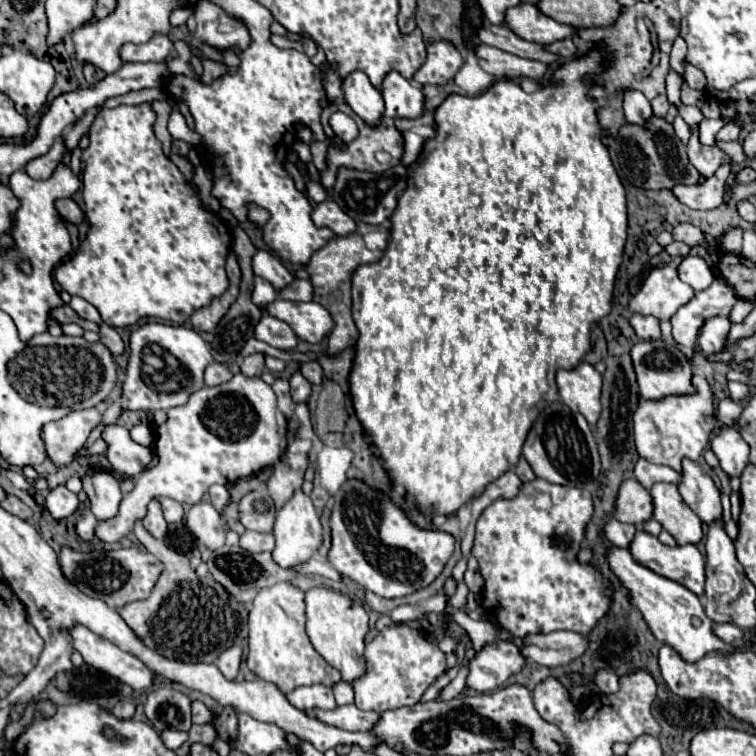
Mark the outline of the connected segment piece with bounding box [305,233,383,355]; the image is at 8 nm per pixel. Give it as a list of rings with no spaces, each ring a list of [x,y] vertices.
[[[351,233],[347,237],[333,237],[307,263],[305,269],[307,269],[311,285],[313,285],[313,301],[327,307],[327,311],[331,311],[331,317],[335,319],[335,327],[329,333],[329,349],[327,349],[329,355],[339,355],[339,351],[345,351],[347,347],[351,347],[357,341],[359,331],[351,319],[351,277],[359,265],[373,263],[381,255],[383,255],[383,251],[367,249],[363,239],[357,233]]]

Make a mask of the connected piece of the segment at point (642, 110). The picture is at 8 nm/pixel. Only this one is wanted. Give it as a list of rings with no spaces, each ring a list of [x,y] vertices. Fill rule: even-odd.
[[[625,91],[625,99],[623,99],[623,109],[625,109],[625,119],[633,125],[643,125],[647,123],[647,119],[651,119],[651,103],[647,101],[647,97],[639,91]]]

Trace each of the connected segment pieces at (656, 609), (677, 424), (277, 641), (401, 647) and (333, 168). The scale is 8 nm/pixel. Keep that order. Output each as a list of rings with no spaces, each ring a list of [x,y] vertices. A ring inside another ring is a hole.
[[[613,545],[607,549],[607,559],[609,559],[609,569],[629,591],[629,601],[639,609],[639,613],[643,615],[643,619],[649,625],[649,629],[653,631],[653,635],[659,641],[671,645],[685,661],[691,661],[691,663],[699,661],[705,653],[715,651],[715,649],[731,651],[731,647],[727,643],[723,643],[719,637],[713,635],[713,631],[711,631],[713,623],[711,623],[711,619],[707,619],[703,605],[693,591],[689,591],[681,583],[675,583],[675,581],[661,577],[661,575],[653,573],[651,569],[639,565],[637,561],[633,561],[633,557],[627,549]]]
[[[693,375],[695,391],[689,395],[669,395],[659,401],[639,399],[639,407],[633,415],[635,425],[635,447],[637,453],[655,463],[655,465],[669,465],[675,471],[681,471],[681,459],[699,459],[703,449],[709,443],[709,435],[717,425],[713,415],[713,391],[709,381],[703,375]]]
[[[275,583],[263,587],[249,607],[249,669],[267,683],[275,683],[279,691],[289,693],[299,685],[335,685],[341,681],[339,671],[331,667],[311,645],[305,633],[303,591],[293,583]]]
[[[389,615],[377,621],[379,635],[365,647],[365,675],[355,679],[355,705],[365,711],[387,711],[405,705],[419,703],[423,691],[447,669],[445,655],[437,643],[425,637],[425,631],[409,629],[405,625],[395,627]]]
[[[335,103],[329,105],[329,107],[325,107],[323,113],[321,113],[321,125],[323,125],[323,129],[325,129],[327,137],[329,137],[327,169],[321,171],[321,185],[327,191],[333,187],[335,175],[337,175],[337,167],[341,167],[341,165],[345,165],[345,167],[375,167],[375,173],[381,173],[381,171],[385,171],[385,169],[389,169],[389,167],[393,167],[395,163],[401,161],[401,155],[403,155],[403,135],[399,133],[399,129],[397,127],[383,127],[383,125],[379,125],[379,129],[377,127],[367,127],[367,123],[363,123],[363,119],[359,119],[359,115],[355,115],[351,111],[351,107],[345,105],[345,103],[343,103],[343,107],[335,107]],[[335,111],[343,111],[347,115],[353,115],[353,119],[357,121],[357,127],[359,127],[359,137],[355,141],[347,143],[347,145],[343,145],[343,147],[339,147],[335,143],[333,129],[329,127],[329,117]],[[379,155],[381,155],[381,159],[379,159]]]

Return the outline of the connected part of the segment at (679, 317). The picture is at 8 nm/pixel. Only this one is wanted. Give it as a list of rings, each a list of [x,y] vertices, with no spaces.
[[[715,279],[707,291],[697,293],[687,305],[683,305],[673,317],[673,339],[683,347],[693,347],[697,343],[697,333],[707,317],[729,315],[731,307],[737,303],[733,289],[723,281]]]

